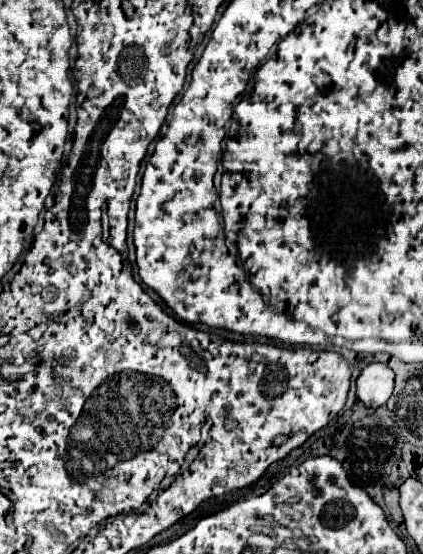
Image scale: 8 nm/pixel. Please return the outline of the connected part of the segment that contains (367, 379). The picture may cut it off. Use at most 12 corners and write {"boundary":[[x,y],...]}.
{"boundary":[[370,363],[356,381],[366,407],[384,405],[394,389],[392,369]]}

